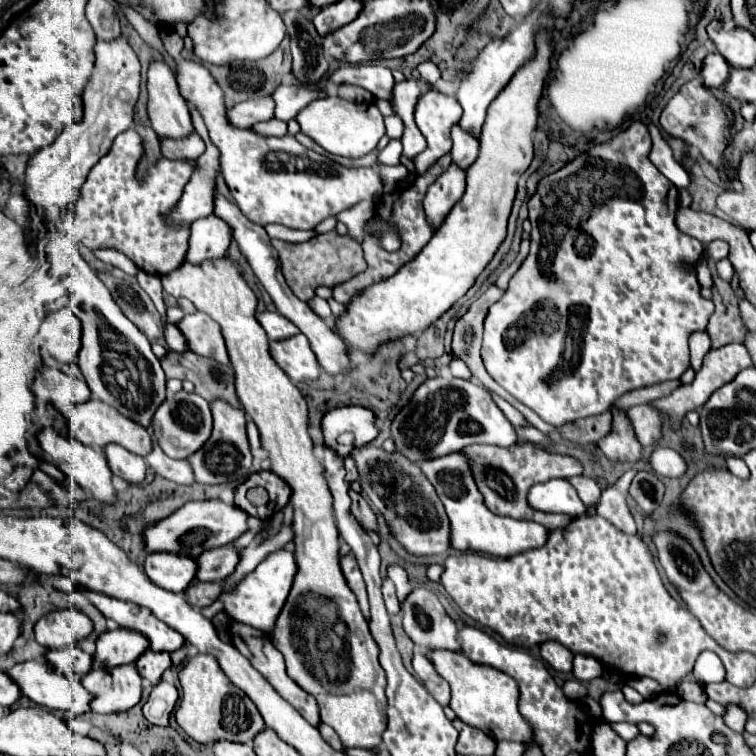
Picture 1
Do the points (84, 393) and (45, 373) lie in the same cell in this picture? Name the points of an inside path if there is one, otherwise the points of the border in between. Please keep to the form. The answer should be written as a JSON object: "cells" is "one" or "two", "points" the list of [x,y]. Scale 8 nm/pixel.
{"cells":"one","points":[[65,380]]}

